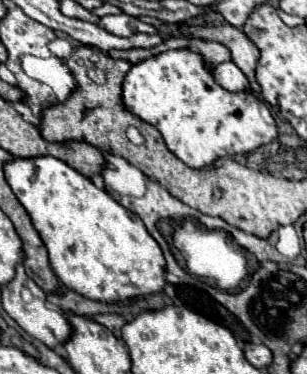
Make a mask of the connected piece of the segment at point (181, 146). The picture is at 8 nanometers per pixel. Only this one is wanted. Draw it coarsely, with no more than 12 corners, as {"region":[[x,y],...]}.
{"region":[[203,55],[135,63],[123,107],[185,165],[279,139],[263,99]]}

